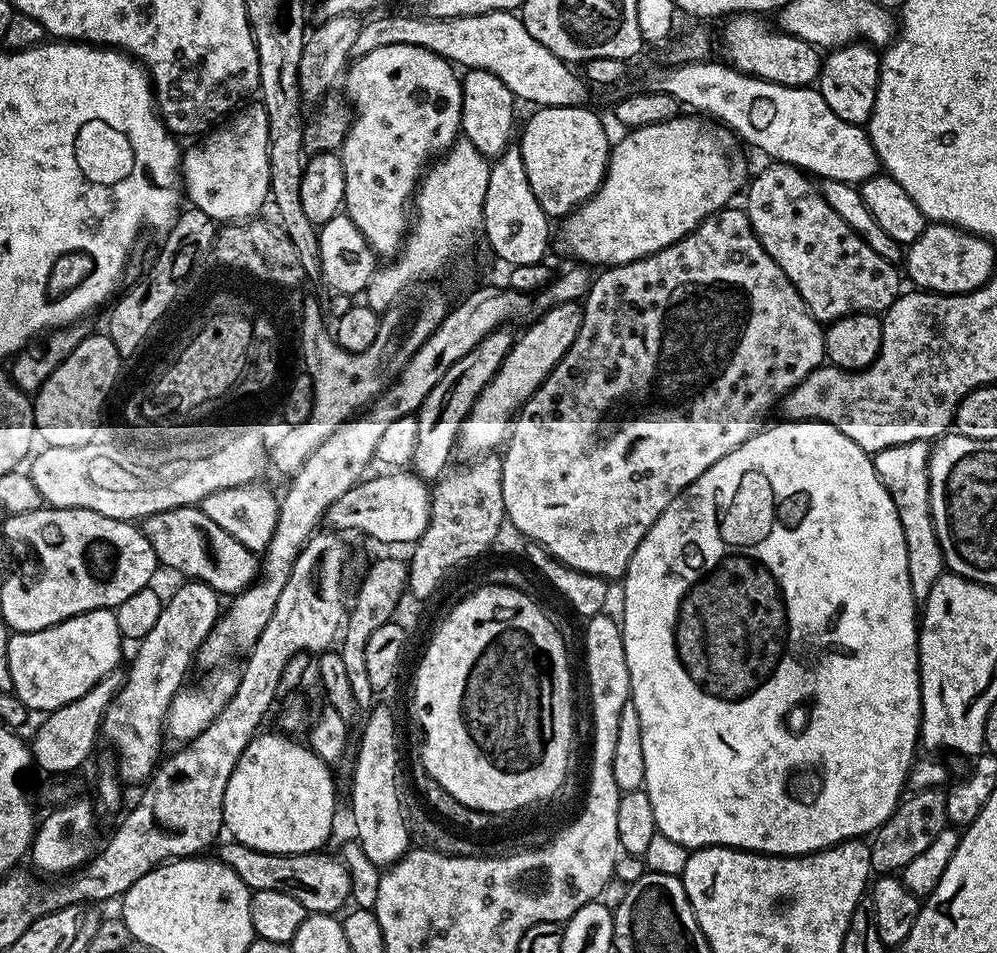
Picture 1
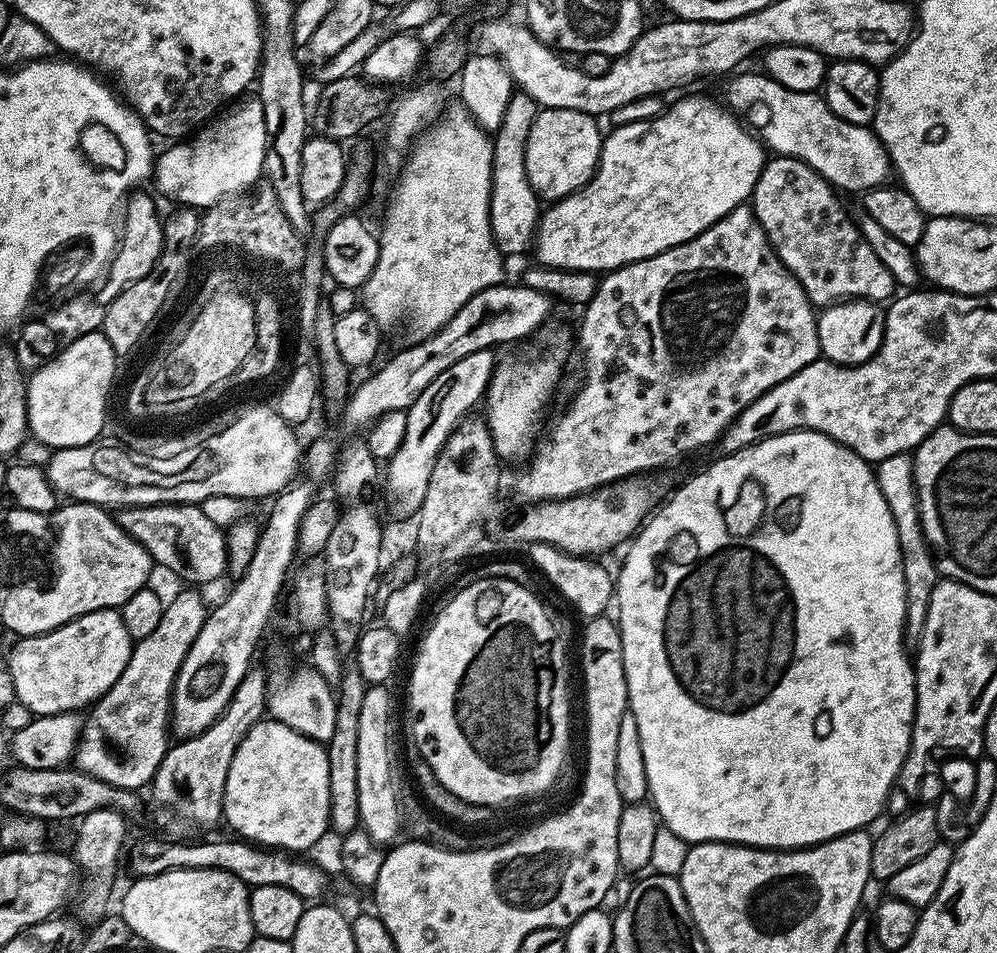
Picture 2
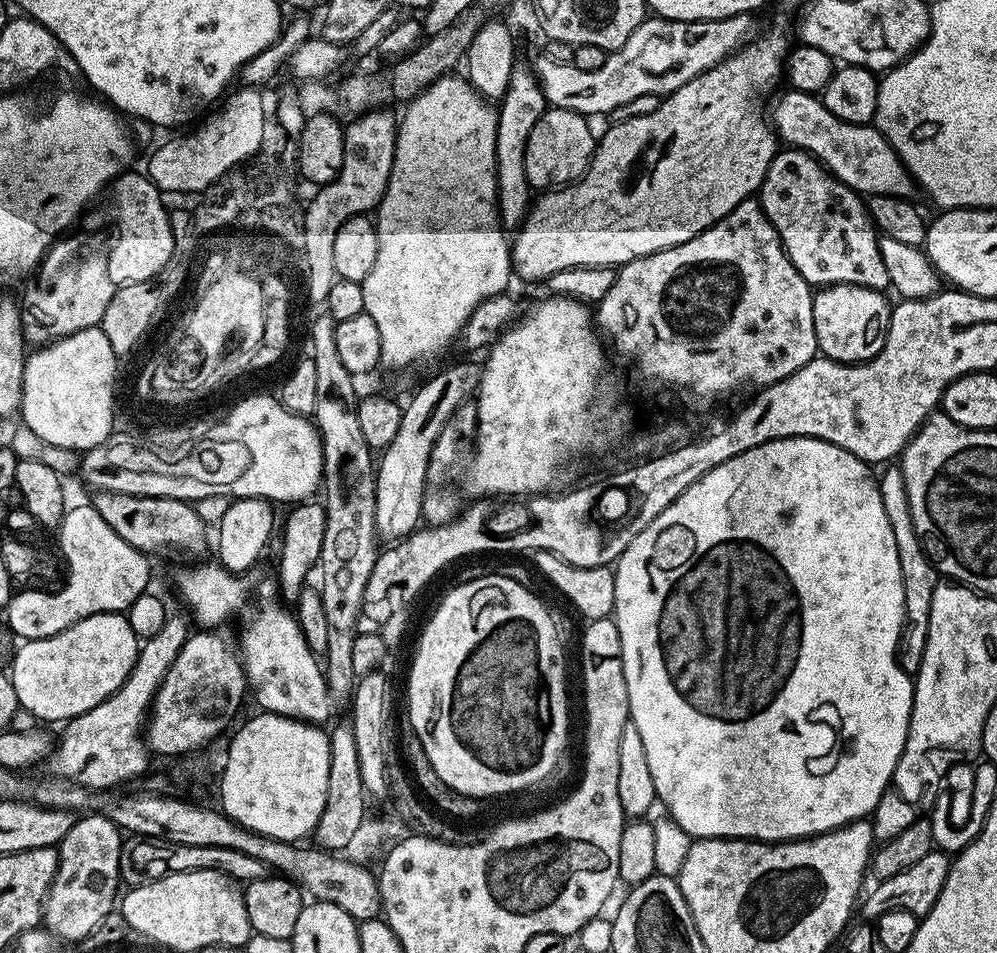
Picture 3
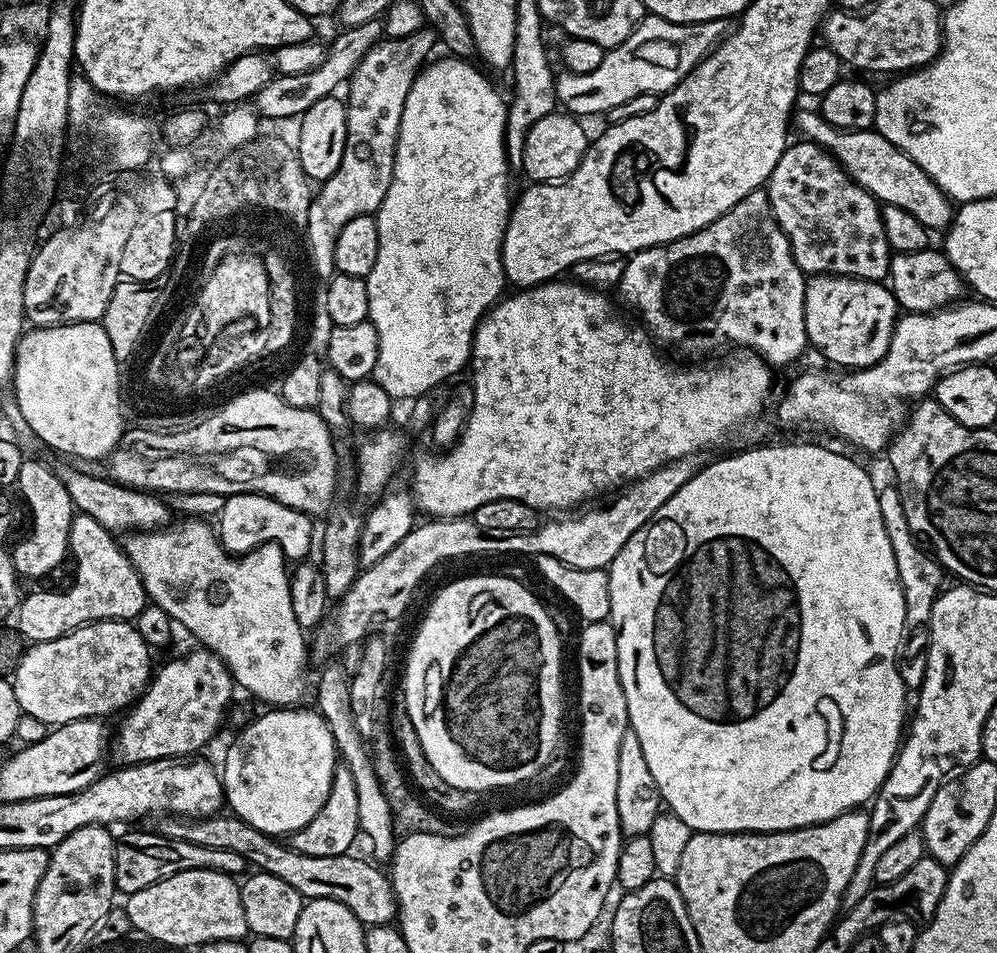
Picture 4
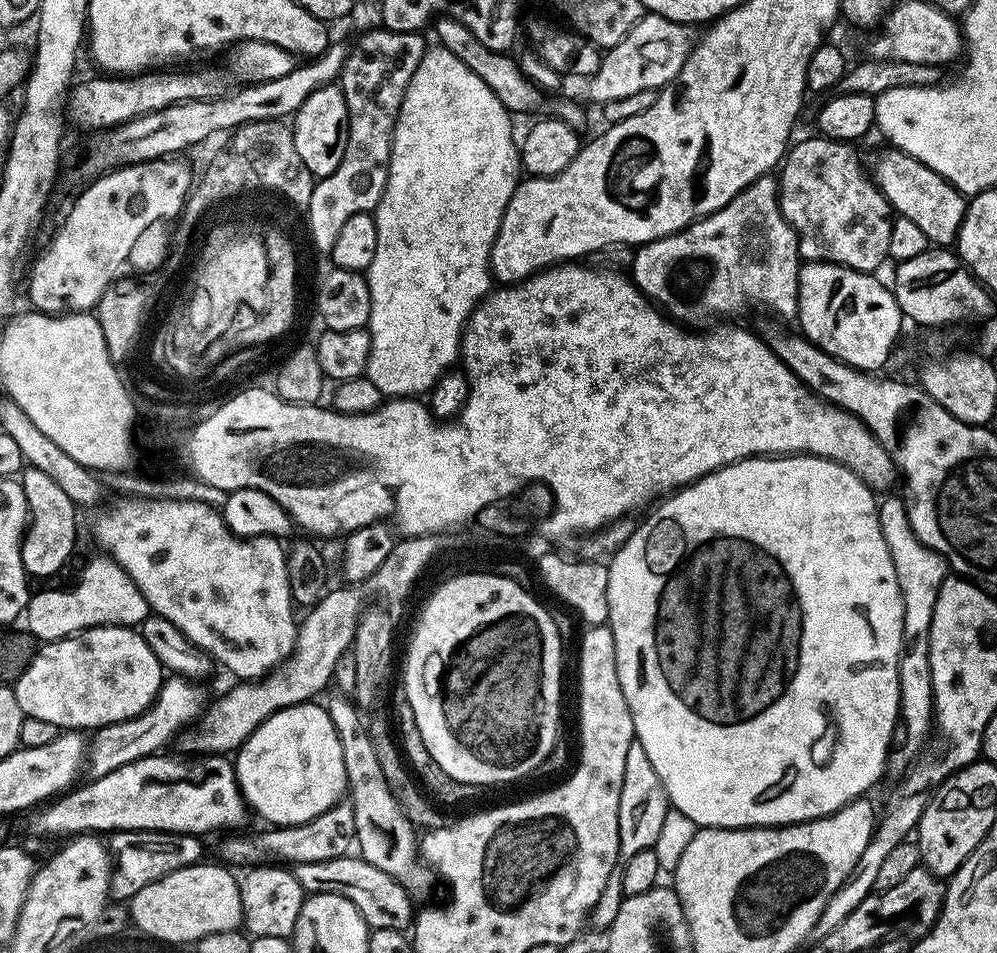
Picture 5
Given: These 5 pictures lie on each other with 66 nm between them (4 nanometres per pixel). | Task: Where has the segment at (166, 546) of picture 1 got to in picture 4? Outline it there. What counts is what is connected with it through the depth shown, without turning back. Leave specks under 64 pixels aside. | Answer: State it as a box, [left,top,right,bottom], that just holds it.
[56,466,170,533]

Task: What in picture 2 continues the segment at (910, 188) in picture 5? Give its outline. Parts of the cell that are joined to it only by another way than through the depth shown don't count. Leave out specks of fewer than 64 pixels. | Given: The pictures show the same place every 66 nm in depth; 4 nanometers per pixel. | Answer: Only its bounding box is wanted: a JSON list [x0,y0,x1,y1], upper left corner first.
[723,71,894,194]

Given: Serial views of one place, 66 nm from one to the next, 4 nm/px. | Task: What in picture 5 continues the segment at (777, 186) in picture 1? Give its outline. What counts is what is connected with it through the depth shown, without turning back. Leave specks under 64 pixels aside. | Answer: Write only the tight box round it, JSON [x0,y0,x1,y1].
[778,135,892,273]

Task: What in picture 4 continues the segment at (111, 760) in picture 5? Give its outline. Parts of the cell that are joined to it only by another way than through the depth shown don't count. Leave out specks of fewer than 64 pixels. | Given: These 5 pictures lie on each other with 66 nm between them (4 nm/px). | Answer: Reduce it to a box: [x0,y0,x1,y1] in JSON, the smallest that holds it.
[110,648,234,766]

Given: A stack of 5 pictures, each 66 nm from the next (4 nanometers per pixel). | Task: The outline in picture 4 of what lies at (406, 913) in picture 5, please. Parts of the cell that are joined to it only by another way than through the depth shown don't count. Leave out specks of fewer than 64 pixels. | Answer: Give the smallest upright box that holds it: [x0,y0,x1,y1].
[154,814,397,926]

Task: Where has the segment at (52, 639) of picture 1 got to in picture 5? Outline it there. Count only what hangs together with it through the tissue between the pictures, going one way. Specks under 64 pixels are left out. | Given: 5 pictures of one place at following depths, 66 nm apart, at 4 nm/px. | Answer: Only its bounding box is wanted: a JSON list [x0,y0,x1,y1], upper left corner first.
[14,624,166,730]

